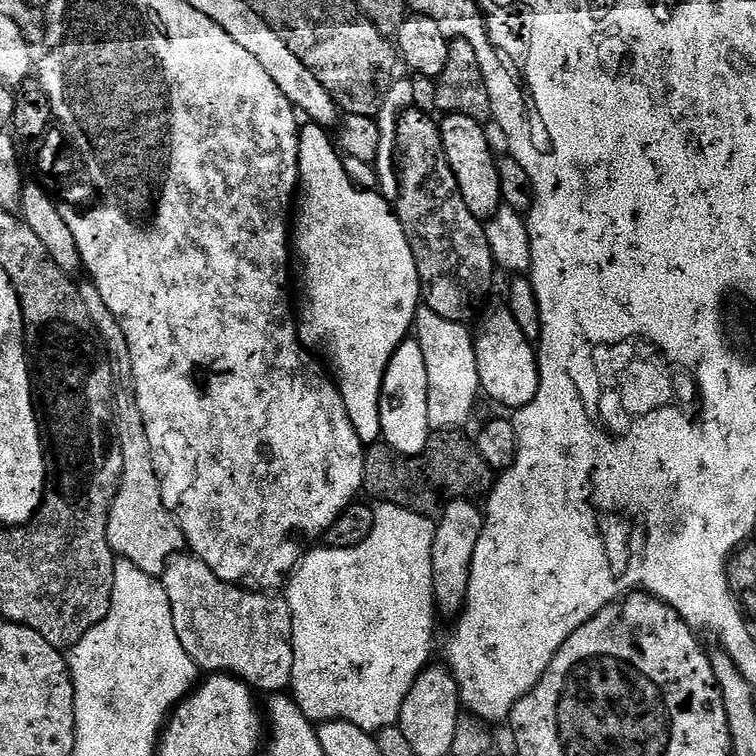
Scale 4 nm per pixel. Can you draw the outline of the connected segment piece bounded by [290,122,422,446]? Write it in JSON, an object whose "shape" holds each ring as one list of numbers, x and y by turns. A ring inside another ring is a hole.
{"shape":[[311,122,305,123,305,125,300,128,298,207,294,212,294,235,290,240,290,248,294,253,294,264,295,267,296,264,300,267,300,284,304,287,304,297,298,300,296,332,300,335,301,345,305,349,319,354,323,363,330,369,331,375,336,381,336,389,342,394,342,402,346,402,346,414,350,414,350,422,354,422,354,430,358,434,358,438,365,446,371,446,381,439,380,391,384,381,384,371,394,354,394,350,398,350,398,346,403,340,409,339,411,332,408,331,411,328,413,331,414,325,418,320,418,309,422,304,418,266,414,262,414,254,410,250,410,242,406,242,406,234,402,230,402,222,396,217,393,205,385,200,379,191,356,187,356,184,352,181,349,169,344,169,344,164,346,165,345,157,338,151,337,145,334,143,333,133,329,129,322,127,321,124]]}

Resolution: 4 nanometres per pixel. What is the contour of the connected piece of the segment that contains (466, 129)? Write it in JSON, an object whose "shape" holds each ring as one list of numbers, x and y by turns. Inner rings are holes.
{"shape":[[447,114,439,121,442,134,442,146,446,150,446,158,450,162,450,170,458,178,458,190,462,190,462,199,470,209,470,214,482,222,491,220,492,215,501,208,500,187,498,186,498,170,496,169,497,153,492,153,492,144,484,133,485,125,474,118,466,118,466,114]]}

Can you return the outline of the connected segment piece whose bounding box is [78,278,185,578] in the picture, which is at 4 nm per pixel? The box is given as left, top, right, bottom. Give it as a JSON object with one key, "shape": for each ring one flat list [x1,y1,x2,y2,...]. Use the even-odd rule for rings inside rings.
{"shape":[[87,278,81,280,78,287,82,294,82,302,86,302,86,314,90,314,90,322,94,322,98,330,112,367,114,435,122,450,122,478,108,515,108,541,119,559,134,562,138,570,146,570,146,574,160,578,163,577,169,558,177,555,185,547,184,535,175,515,164,505,160,479,150,450,150,438,146,438,146,422,138,410,136,387,132,384,130,350,126,346,126,334,122,334,118,318,110,314,110,306,106,306,102,294,98,294,98,286,94,286]]}

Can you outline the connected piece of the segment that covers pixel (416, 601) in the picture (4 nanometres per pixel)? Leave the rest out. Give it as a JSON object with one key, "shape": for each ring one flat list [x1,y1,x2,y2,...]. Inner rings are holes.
{"shape":[[397,504,375,505,374,524,370,534,358,546,353,548,329,548,316,546,305,551,303,560,296,566,295,573,286,581,286,599,292,615,292,649,294,650,294,670,290,695,296,701,297,706,306,714,306,718,313,722,326,720,345,720,358,730,366,730,370,733,378,733,383,728,399,725,400,707,410,694,410,686,418,678,418,674,429,667,432,656,432,643,436,640,436,624,432,621,434,616,434,601,432,599,432,534,434,524,431,519,417,512,410,511]]}

